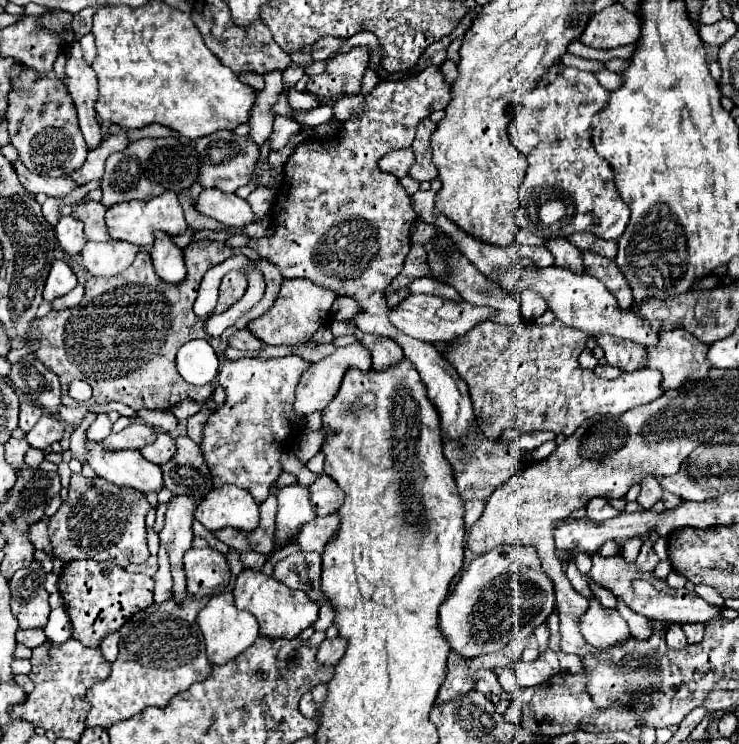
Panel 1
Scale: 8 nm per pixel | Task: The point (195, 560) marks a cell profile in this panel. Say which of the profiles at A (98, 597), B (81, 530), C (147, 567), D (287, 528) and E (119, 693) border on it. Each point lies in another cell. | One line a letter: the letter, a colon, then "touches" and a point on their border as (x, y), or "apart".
A: apart
B: apart
C: apart
D: apart
E: touches (196, 597)

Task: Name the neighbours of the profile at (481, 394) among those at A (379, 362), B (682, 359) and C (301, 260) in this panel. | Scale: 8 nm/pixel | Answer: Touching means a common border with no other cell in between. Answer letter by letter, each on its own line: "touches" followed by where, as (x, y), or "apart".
A: apart
B: touches (658, 373)
C: touches (466, 385)

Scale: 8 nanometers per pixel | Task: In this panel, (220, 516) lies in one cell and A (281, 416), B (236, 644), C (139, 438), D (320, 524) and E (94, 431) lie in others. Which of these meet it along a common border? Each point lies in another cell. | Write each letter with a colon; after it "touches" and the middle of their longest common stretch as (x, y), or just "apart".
A: touches (239, 486)
B: apart
C: apart
D: apart
E: apart

